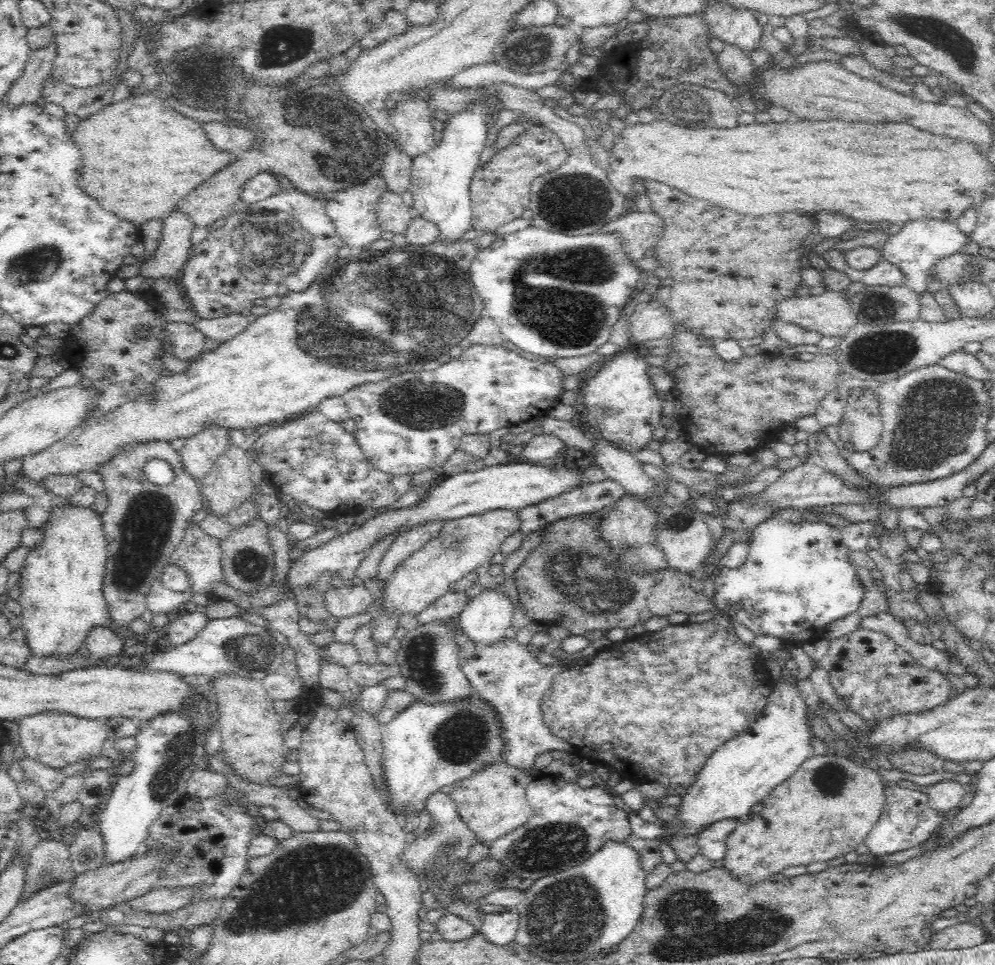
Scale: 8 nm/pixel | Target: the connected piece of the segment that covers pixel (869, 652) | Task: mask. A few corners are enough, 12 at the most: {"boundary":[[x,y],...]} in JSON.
{"boundary":[[858,629],[820,665],[873,725],[948,702],[951,684],[889,636]]}

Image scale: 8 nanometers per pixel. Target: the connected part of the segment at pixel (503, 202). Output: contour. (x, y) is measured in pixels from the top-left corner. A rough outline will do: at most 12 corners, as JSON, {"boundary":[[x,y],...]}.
{"boundary":[[534,122],[475,170],[469,235],[530,210],[534,180],[568,160]]}

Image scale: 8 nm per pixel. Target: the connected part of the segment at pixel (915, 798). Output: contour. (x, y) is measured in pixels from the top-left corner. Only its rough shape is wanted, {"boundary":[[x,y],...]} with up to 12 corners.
{"boundary":[[892,785],[864,843],[876,859],[917,849],[944,815]]}

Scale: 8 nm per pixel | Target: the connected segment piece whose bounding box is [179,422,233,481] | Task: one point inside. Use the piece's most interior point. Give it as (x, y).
(199, 454)

